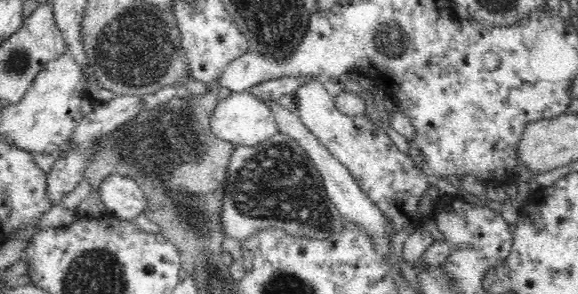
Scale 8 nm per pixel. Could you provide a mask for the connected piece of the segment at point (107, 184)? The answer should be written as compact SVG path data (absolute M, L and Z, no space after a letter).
M120 174L105 178L99 184L98 193L109 212L123 221L145 214L150 207L137 182Z

